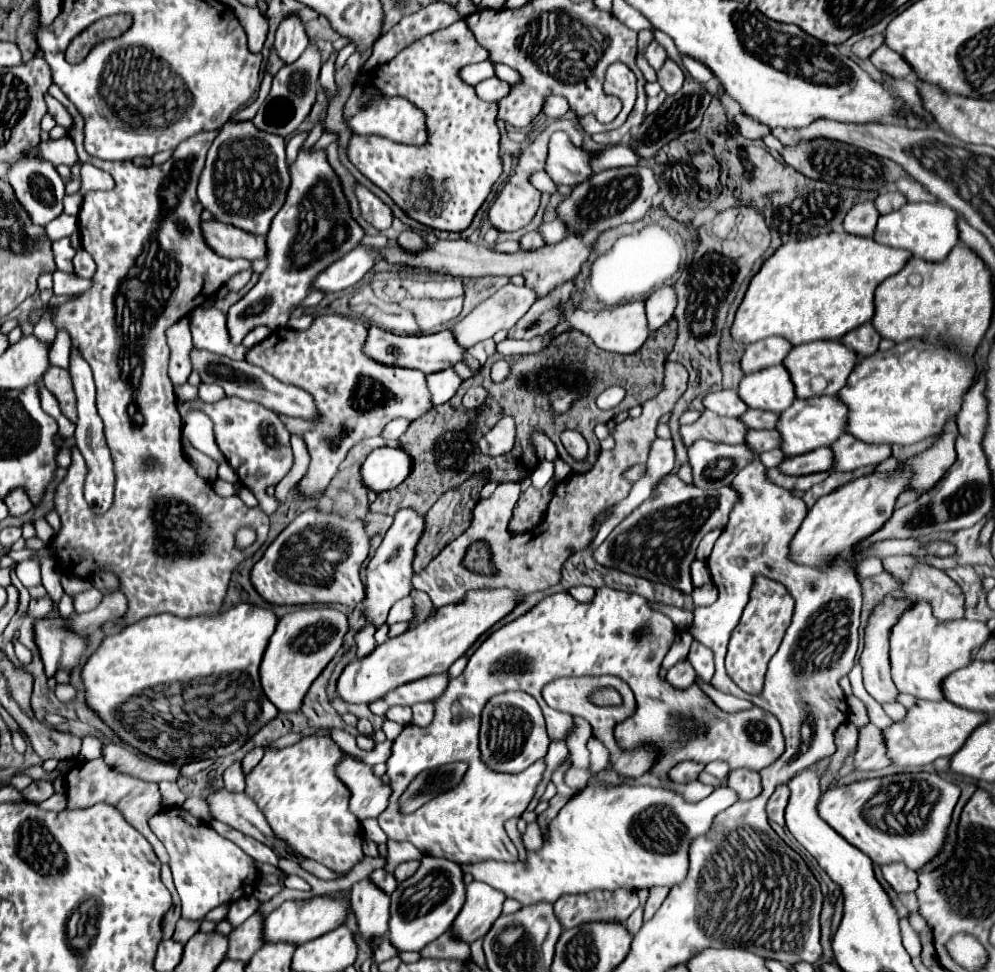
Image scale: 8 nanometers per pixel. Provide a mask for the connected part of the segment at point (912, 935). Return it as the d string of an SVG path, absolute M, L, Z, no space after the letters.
M908 919L900 921L900 929L902 929L902 941L908 953L922 953L922 943L920 943L920 935L910 927Z

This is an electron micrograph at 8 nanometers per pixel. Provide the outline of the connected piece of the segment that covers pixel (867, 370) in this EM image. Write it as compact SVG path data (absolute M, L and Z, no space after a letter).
M904 341L904 343L898 343L894 345L890 351L878 351L866 359L860 359L858 365L854 367L854 371L850 373L846 385L838 391L838 399L848 407L848 423L846 423L846 433L852 435L854 439L862 441L862 443L868 443L868 445L910 445L910 443L916 443L916 441L922 441L922 439L928 439L928 437L934 437L936 431L942 431L942 425L946 423L948 417L956 417L960 407L962 407L962 395L964 391L970 387L970 383L974 381L974 375L976 375L976 359L972 359L970 363L964 361L956 351L952 349L946 349L946 347L936 347L936 345L926 345L924 341Z

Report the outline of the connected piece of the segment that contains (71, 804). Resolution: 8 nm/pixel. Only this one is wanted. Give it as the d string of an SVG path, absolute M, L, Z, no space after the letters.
M102 759L86 761L86 763L80 763L78 767L72 767L66 775L66 783L68 783L68 795L66 795L68 809L90 807L94 803L110 803L126 817L126 821L138 833L142 833L148 839L148 829L142 829L142 827L148 823L152 815L158 813L158 785L156 783L148 783L132 775L118 773L116 769L110 769Z

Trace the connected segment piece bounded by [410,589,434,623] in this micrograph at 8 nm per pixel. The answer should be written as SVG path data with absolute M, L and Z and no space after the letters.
M412 589L412 593L410 593L410 597L414 599L414 619L410 621L410 623L416 623L416 619L418 617L422 617L422 619L426 619L430 613L432 613L432 603L428 601L428 597L426 597L426 593L422 593L422 591L416 591L416 589Z

